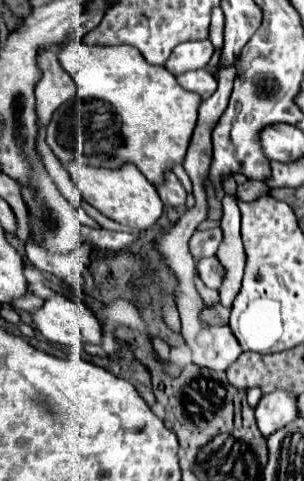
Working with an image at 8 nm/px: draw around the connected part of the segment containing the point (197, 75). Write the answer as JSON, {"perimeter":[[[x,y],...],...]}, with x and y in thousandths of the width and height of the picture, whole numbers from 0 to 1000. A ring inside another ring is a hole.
{"perimeter":[[[635,146],[635,150],[609,150],[589,162],[589,175],[622,187],[655,195],[661,204],[688,204],[707,187],[714,187],[714,162],[688,150],[688,146]]]}

